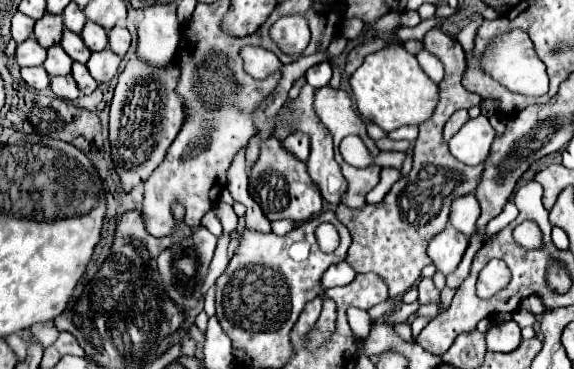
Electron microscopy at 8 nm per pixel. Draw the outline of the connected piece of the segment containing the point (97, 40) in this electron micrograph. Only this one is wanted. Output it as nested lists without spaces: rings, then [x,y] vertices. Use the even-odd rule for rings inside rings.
[[[93,21],[85,23],[81,37],[91,51],[103,51],[107,47],[107,31],[101,25],[95,25]]]

